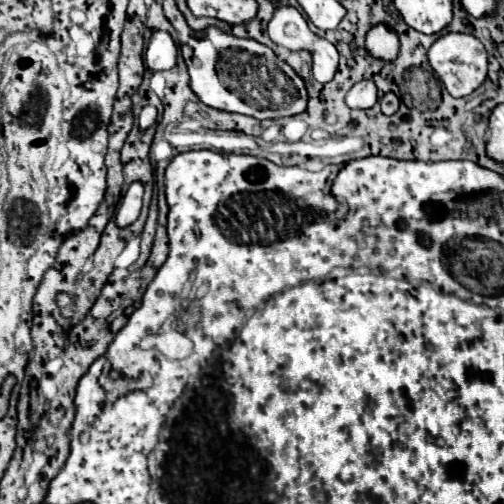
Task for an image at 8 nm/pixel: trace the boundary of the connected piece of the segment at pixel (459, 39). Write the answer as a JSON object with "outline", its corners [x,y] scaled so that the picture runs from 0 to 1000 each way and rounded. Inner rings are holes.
{"outline":[[[893,63],[875,71],[857,85],[849,97],[849,117],[881,173],[897,192],[925,192],[937,181],[944,181],[956,161],[964,157],[968,121],[964,121],[964,97],[960,89],[937,67]]]}

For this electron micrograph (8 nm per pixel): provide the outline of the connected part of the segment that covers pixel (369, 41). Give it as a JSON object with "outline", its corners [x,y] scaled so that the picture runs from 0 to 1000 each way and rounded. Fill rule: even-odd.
{"outline":[[[750,46],[734,54],[734,62],[726,65],[726,105],[734,105],[734,113],[762,117],[762,121],[786,121],[792,97],[790,65],[782,65],[782,58],[774,58],[770,50]]]}

